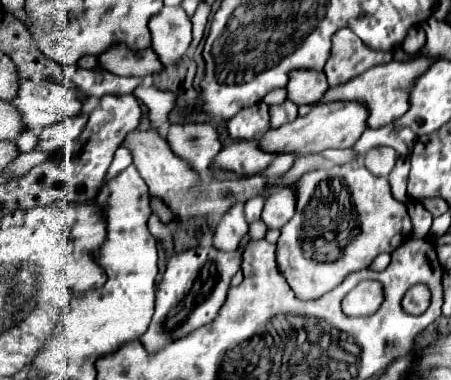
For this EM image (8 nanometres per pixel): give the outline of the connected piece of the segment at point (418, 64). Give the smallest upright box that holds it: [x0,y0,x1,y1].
[320,56,434,128]

